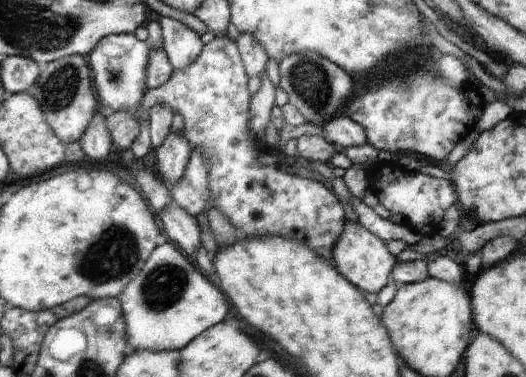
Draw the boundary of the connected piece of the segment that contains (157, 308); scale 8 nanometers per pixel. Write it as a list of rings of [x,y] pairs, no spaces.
[[[172,242],[157,246],[150,258],[130,283],[124,287],[122,294],[117,296],[121,302],[123,318],[127,322],[128,345],[134,350],[180,350],[196,336],[208,330],[211,326],[226,319],[232,306],[224,293],[214,287],[210,279],[204,277],[205,273],[196,270],[188,259],[182,255],[181,250]]]

